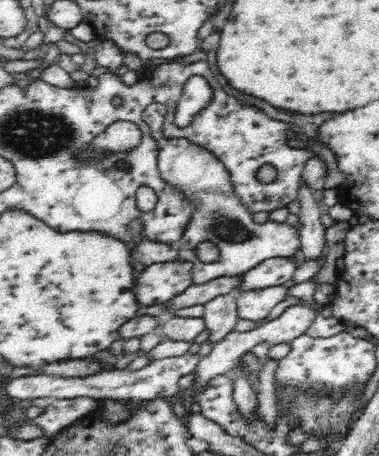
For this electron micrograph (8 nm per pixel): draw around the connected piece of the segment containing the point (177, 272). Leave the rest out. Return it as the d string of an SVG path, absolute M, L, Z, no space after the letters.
M174 259L146 267L137 279L137 294L142 306L169 303L187 292L195 282L195 263Z

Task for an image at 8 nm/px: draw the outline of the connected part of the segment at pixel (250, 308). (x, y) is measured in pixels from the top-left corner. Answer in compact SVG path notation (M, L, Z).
M286 285L267 286L262 289L238 292L239 317L258 320L266 316L280 304L293 296L293 290Z

